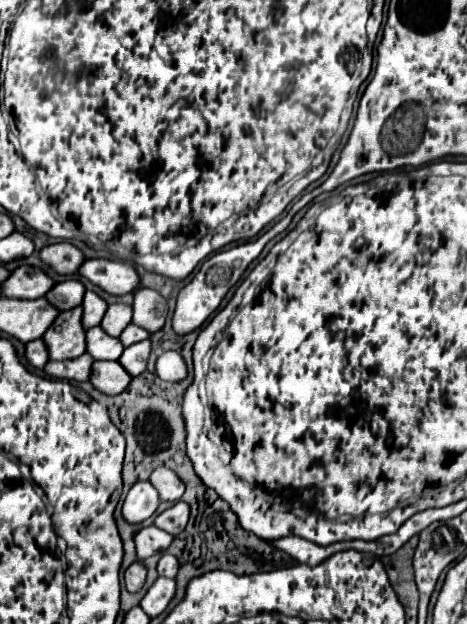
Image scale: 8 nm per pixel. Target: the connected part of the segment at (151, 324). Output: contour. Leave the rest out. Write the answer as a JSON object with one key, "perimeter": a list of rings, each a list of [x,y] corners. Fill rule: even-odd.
{"perimeter":[[[140,288],[134,292],[132,310],[134,310],[134,316],[132,316],[134,324],[146,328],[148,332],[156,332],[164,326],[168,304],[156,290]]]}

